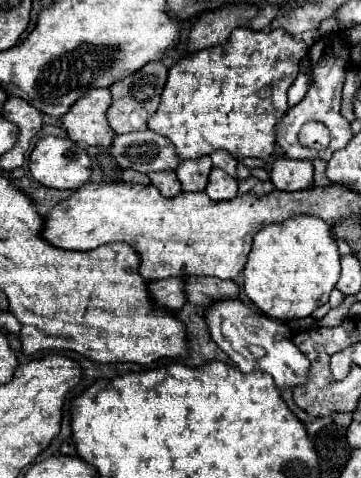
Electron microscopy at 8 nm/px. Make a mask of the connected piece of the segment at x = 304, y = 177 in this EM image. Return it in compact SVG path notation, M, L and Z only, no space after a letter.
M278 159L270 173L272 183L280 191L302 191L314 187L314 165L312 161Z

